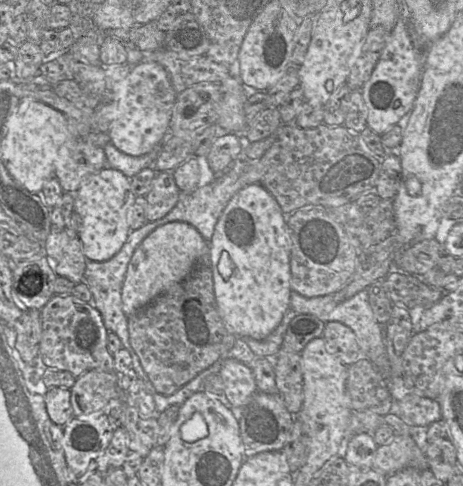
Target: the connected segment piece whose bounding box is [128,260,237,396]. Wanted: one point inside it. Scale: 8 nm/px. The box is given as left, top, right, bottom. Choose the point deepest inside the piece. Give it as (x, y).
(179, 334)

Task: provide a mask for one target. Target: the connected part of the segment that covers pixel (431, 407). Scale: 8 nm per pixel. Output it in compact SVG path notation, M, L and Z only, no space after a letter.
M416 388L409 389L409 392L403 399L392 402L391 412L400 417L407 425L418 428L427 428L430 424L442 418L440 404L437 400L429 399L423 396Z

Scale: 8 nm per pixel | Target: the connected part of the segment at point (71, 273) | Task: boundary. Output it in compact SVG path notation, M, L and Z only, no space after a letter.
M52 229L44 243L44 254L58 276L75 284L83 282L87 258L77 233L68 229Z

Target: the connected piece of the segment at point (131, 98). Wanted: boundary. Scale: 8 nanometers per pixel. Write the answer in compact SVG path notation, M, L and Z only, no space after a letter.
M141 61L131 68L130 73L130 81L129 81L129 94L127 97L127 101L125 107L122 112L118 113L118 118L113 121L108 130L108 135L110 137L110 142L121 152L131 155L131 156L141 156L151 152L159 143L164 141L165 137L167 137L168 132L170 131L170 122L172 118L173 108L176 103L177 93L171 85L169 76L167 71L164 69L162 65L154 61Z

